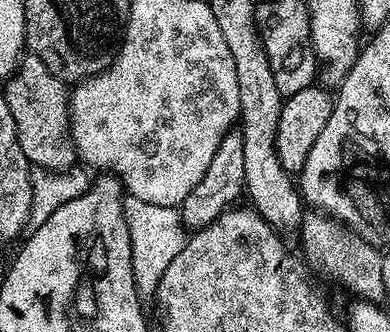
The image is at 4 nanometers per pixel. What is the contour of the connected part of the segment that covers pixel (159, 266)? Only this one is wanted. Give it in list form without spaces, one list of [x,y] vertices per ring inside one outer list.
[[[130,194],[123,198],[122,206],[132,247],[134,282],[143,298],[153,298],[157,294],[164,271],[168,271],[168,263],[172,263],[172,259],[180,255],[188,240],[181,212],[175,206],[147,203],[144,199],[138,199]]]

